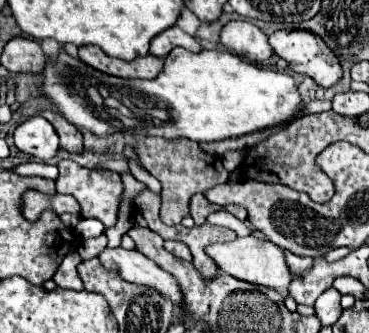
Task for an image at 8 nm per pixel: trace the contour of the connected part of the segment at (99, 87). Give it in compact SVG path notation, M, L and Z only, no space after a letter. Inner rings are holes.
M175 47L165 57L165 67L157 79L121 79L113 75L105 75L87 67L77 57L59 51L55 61L49 61L43 71L43 95L57 105L61 115L77 125L93 131L97 137L111 137L113 133L127 131L129 135L143 137L143 135L157 135L169 141L177 139L191 139L197 143L203 141L223 141L223 139L237 139L255 131L279 127L281 123L291 123L303 115L303 99L297 91L295 79L289 73L261 69L253 63L247 63L243 57L233 55L229 51L201 51L191 53L181 47Z

